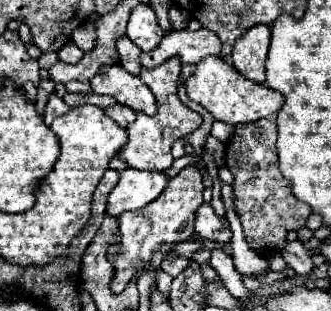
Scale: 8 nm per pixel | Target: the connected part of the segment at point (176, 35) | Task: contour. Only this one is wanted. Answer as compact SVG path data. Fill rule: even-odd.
M173 30L163 36L159 46L151 52L141 52L143 68L153 68L165 60L179 56L181 64L199 64L205 56L221 56L221 42L209 30Z

